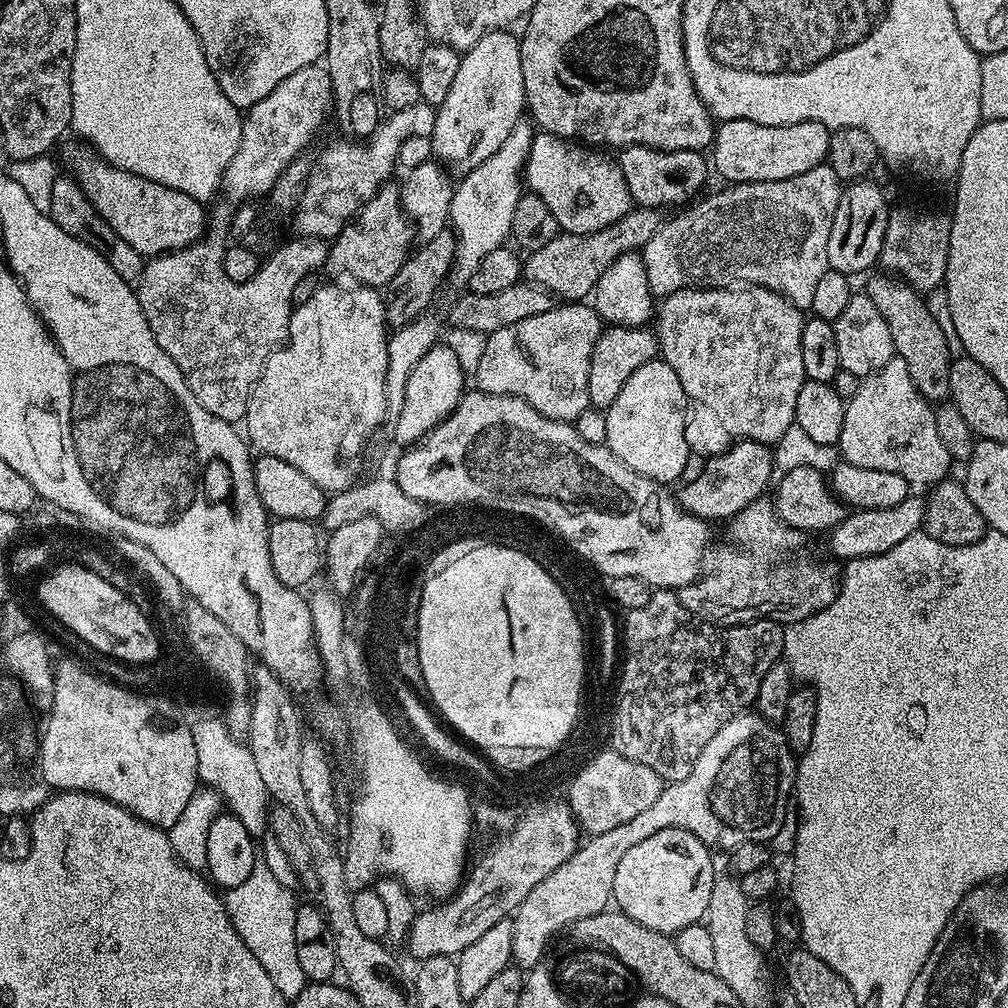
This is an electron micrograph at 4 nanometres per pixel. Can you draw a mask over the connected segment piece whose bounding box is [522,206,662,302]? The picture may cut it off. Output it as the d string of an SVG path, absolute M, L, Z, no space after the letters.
M636 206L633 207L632 211L627 212L618 222L614 222L597 232L578 234L577 236L572 232L564 232L561 235L555 236L546 246L542 246L542 250L527 253L526 259L522 264L523 279L529 284L537 284L538 287L545 288L545 290L552 293L553 297L559 298L561 301L583 301L595 293L598 278L602 276L604 271L619 256L627 252L642 250L646 246L646 242L650 242L650 238L654 238L654 234L659 230L662 223L662 217L660 216L661 213L655 208L641 208Z

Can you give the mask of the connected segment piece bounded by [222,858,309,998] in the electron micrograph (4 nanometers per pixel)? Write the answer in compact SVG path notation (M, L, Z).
M257 858L254 866L248 871L246 882L228 888L223 893L224 909L228 912L234 930L246 942L250 954L262 962L266 974L274 981L274 986L282 990L282 994L294 998L302 994L309 981L302 974L302 966L298 966L298 946L294 942L294 914L298 907L296 892L282 886L274 874L266 866L263 858Z

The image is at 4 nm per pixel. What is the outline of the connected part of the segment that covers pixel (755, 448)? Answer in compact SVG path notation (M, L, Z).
M738 440L731 448L717 456L705 459L701 476L695 482L684 484L678 492L680 505L699 520L727 522L737 516L750 502L761 499L773 483L772 476L773 449L766 444L753 440Z

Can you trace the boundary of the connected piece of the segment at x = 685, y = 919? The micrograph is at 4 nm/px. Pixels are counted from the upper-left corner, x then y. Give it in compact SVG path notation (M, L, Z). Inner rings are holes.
M667 828L658 830L658 834L650 834L650 838L638 842L638 846L630 846L622 862L618 862L618 874L614 874L612 891L615 907L634 918L634 922L661 934L678 934L684 928L699 925L710 902L710 890L714 890L714 882L718 879L718 871L712 865L711 855L713 853L708 845L694 838L690 830Z

